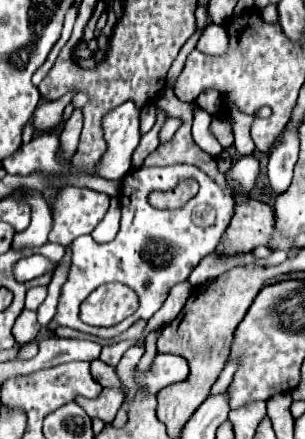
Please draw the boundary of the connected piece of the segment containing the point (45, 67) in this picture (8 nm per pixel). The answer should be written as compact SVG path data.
M61 38L61 40L57 42L57 46L55 46L55 48L51 50L51 54L49 54L49 58L47 58L44 64L40 68L38 68L35 74L33 74L33 84L35 84L35 86L39 86L41 80L45 78L45 74L48 74L49 70L51 69L51 66L53 66L53 62L57 60L57 54L61 52L61 46L65 44L65 40L67 40L67 38Z

